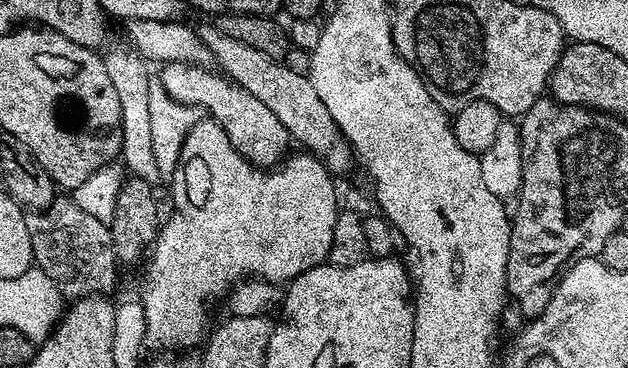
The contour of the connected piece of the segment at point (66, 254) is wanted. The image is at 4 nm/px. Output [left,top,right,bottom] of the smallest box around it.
[27,196,118,300]

